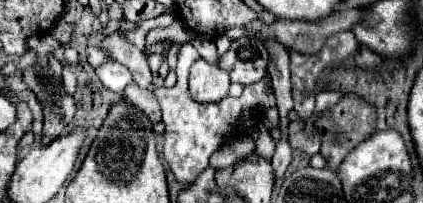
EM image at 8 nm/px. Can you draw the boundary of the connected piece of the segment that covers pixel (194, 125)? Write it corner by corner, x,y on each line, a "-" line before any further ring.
187,42
181,44
179,50
179,62
177,62
175,72
177,84
173,88
167,86
155,86
153,94
157,96
161,110
163,110
163,124
165,124
165,134
163,134
163,158
167,160
173,176
177,182
183,186
191,186
199,174
209,166
209,158
213,152
221,150
227,144
227,134
243,126
243,118
247,114
263,114
271,106
277,104
275,92
269,84
269,78
259,80
257,84
249,84
243,88
239,98
223,98
221,102
215,104
197,104
193,102
189,90
187,90
187,78
189,78
189,68
199,60
201,56
197,50

